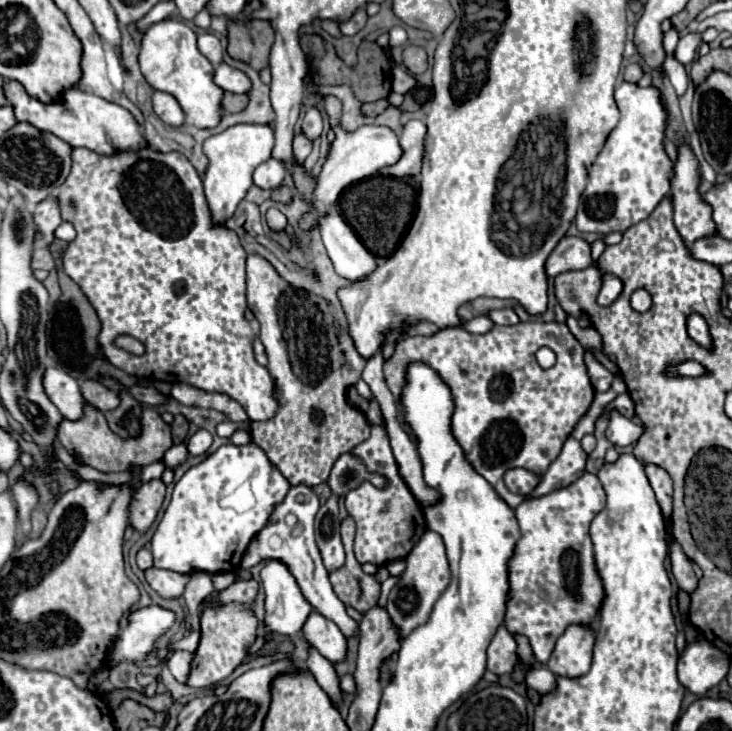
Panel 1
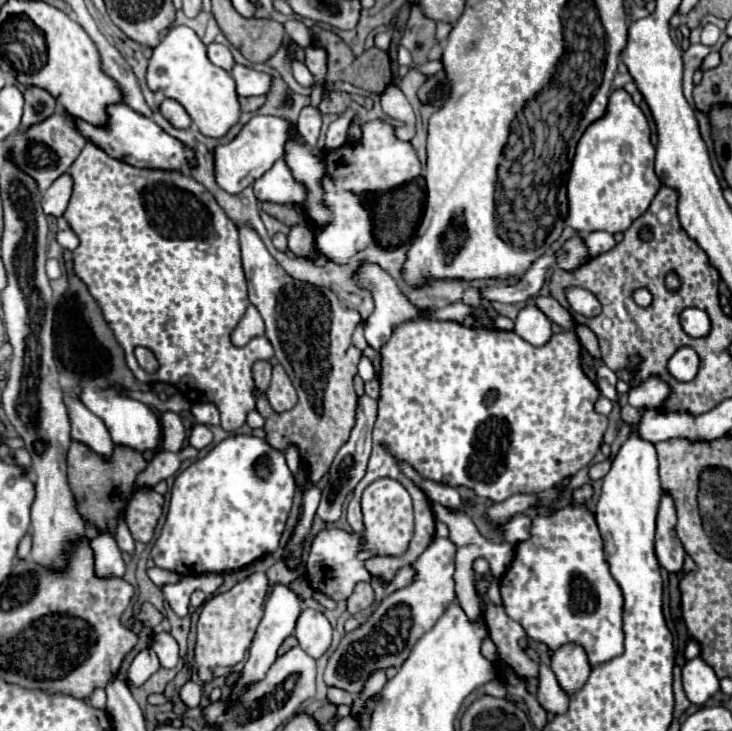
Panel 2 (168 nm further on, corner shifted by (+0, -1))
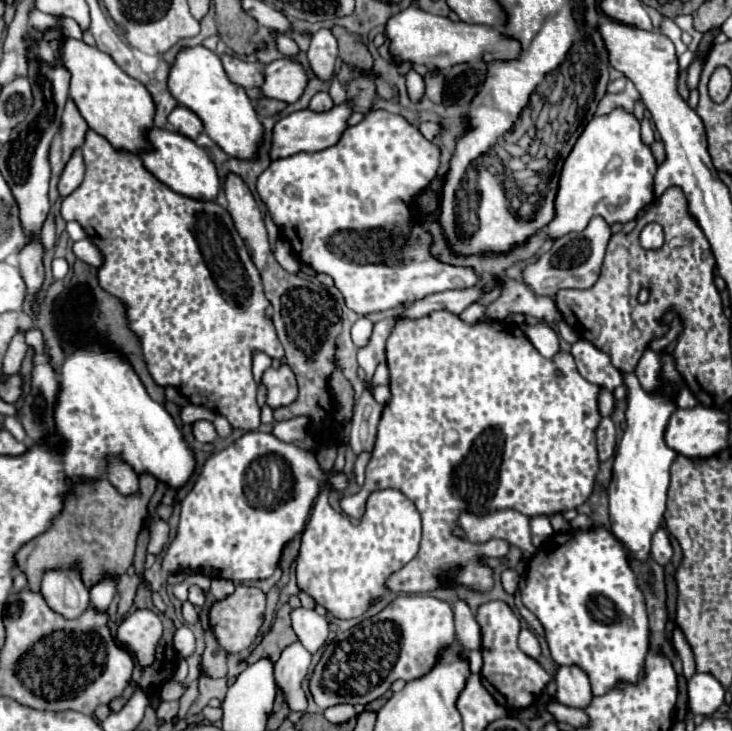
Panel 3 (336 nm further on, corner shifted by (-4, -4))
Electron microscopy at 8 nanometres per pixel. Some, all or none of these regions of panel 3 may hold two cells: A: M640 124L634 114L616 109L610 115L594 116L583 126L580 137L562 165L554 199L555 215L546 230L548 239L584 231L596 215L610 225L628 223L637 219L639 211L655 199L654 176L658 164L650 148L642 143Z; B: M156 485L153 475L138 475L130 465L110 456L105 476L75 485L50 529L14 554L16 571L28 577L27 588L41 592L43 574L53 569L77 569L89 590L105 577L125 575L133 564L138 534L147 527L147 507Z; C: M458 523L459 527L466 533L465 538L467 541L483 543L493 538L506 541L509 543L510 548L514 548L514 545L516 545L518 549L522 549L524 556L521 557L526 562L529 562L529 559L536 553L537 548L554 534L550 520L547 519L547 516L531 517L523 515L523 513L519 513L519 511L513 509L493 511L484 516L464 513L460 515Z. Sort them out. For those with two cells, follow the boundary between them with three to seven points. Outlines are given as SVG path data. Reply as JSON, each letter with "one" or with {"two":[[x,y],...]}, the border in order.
{"A":"one","B":{"two":[[139,475],[138,491],[129,495],[122,494],[104,477]]},"C":{"two":[[532,517],[530,519],[530,539],[536,548]]}}

